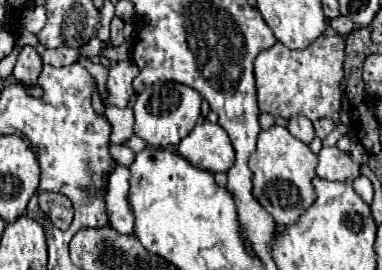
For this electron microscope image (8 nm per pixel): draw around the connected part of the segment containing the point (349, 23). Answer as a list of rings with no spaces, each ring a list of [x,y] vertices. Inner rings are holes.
[[[339,16],[339,18],[335,18],[335,20],[329,20],[329,24],[331,24],[331,28],[337,30],[341,36],[347,36],[349,32],[357,30],[357,24],[355,24],[353,20],[345,18],[345,16]]]

